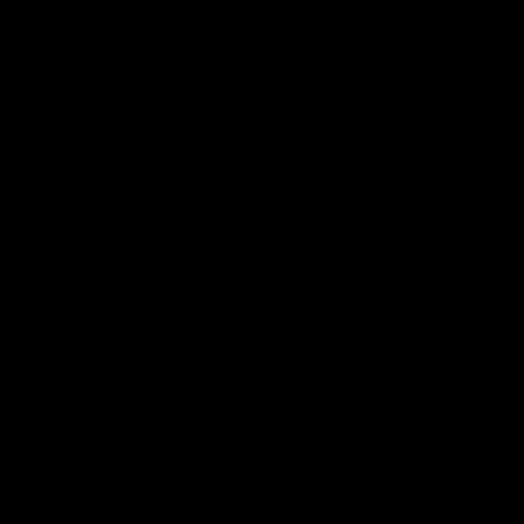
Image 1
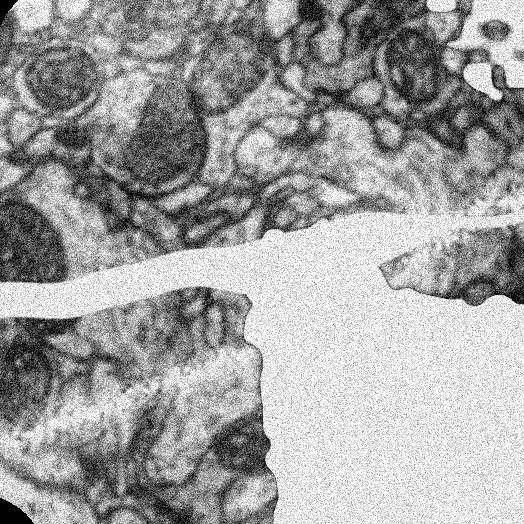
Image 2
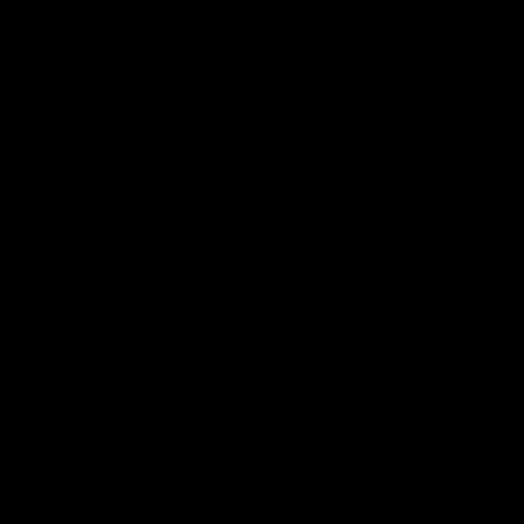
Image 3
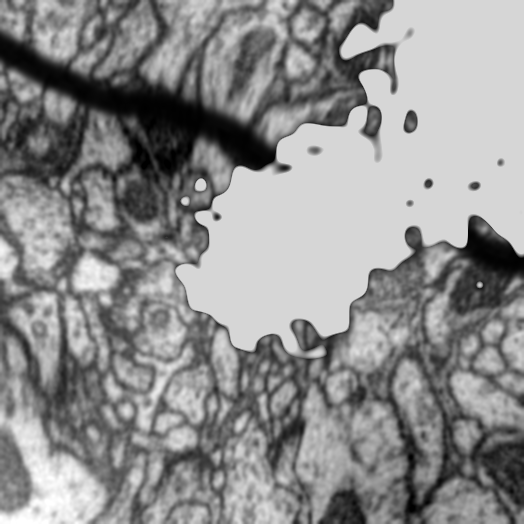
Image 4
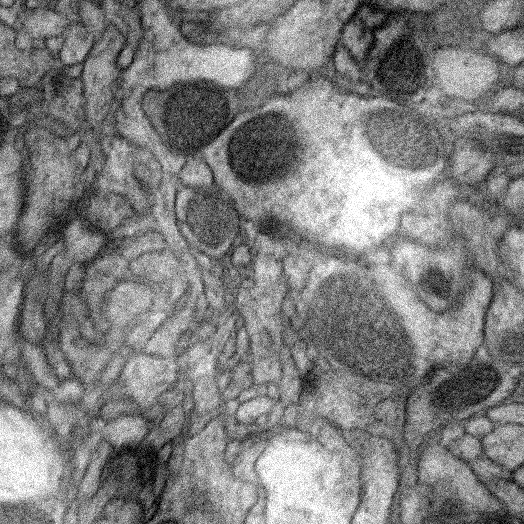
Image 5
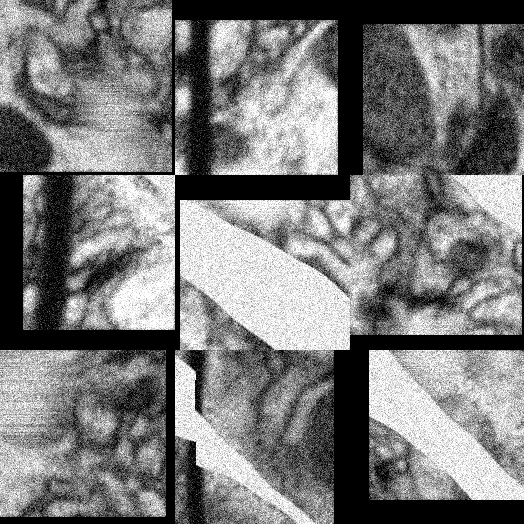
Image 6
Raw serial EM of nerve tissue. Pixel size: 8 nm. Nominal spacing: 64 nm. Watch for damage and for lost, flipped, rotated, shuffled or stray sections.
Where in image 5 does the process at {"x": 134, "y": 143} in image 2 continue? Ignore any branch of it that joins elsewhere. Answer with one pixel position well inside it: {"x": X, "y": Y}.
{"x": 375, "y": 330}

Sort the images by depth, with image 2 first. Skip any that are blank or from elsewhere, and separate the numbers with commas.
2, 6, 5, 4

